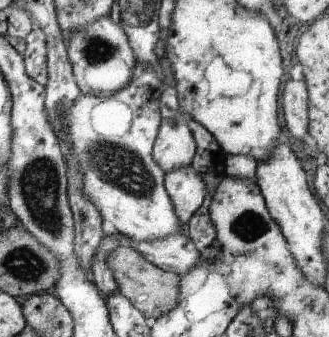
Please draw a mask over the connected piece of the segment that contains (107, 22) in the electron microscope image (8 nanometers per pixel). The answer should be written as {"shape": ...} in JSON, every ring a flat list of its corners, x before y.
{"shape":[[110,16,96,20,87,29,72,33,67,39,67,46,72,71,83,94,107,98,123,90,135,76,136,56,128,35,123,26]]}

